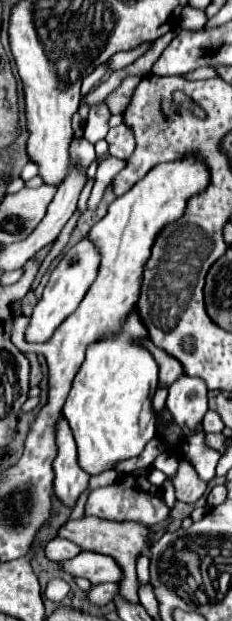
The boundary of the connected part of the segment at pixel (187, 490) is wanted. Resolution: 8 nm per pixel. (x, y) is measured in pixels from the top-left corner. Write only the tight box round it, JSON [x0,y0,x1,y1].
[173,461,207,503]

